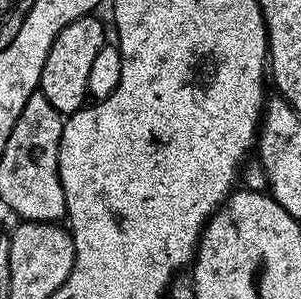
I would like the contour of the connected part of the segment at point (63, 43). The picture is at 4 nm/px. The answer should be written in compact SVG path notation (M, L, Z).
M88 16L86 18L78 18L69 23L65 28L61 28L61 32L57 36L57 40L53 40L53 48L49 48L49 56L45 56L45 64L41 68L41 80L39 81L38 93L45 96L45 100L49 100L49 104L53 104L53 108L57 108L57 112L64 116L70 116L83 109L87 98L87 85L91 82L91 73L95 70L95 61L99 58L99 53L103 50L103 26L95 19L95 16Z

